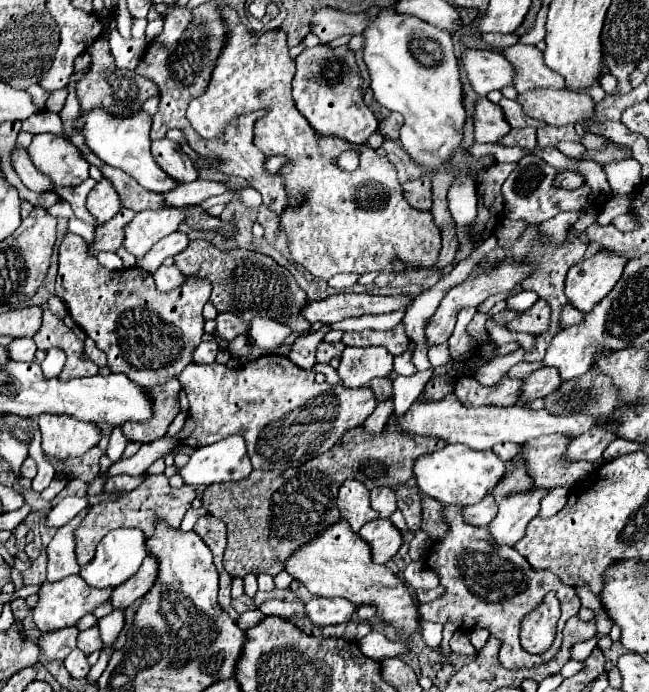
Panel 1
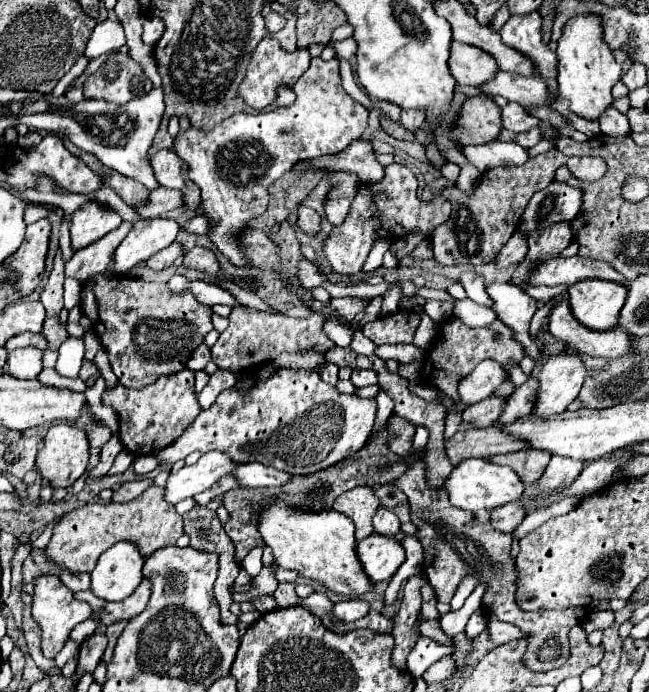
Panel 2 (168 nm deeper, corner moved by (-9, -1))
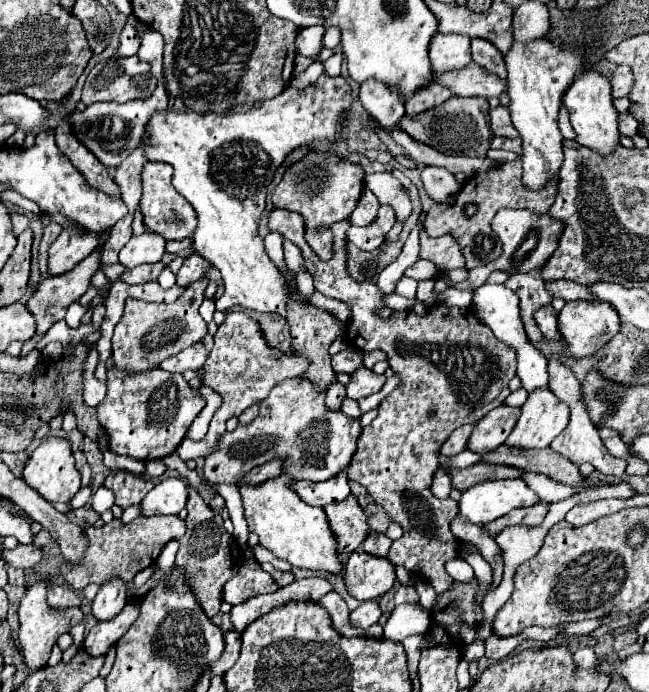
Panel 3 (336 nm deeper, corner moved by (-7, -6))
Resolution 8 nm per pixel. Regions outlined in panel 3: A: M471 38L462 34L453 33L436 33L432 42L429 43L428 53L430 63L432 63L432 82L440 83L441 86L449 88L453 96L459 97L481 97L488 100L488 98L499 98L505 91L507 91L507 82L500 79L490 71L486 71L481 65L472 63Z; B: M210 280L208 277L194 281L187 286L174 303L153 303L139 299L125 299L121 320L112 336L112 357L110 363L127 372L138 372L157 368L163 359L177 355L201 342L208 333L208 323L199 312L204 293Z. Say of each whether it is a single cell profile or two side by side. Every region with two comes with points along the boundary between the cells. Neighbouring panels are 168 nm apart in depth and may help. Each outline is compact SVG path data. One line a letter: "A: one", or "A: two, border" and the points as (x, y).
A: two, border (471, 63), (469, 62), (461, 68), (446, 71), (432, 70)
B: one

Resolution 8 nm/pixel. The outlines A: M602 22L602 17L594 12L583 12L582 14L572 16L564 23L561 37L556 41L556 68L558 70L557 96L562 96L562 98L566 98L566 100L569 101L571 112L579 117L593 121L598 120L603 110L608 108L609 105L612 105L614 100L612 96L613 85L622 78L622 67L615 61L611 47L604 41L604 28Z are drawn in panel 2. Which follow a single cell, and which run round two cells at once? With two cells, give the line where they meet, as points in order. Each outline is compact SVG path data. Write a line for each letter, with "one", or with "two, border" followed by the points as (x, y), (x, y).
A: one

